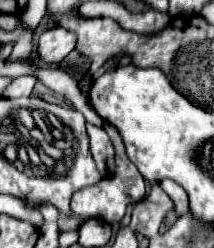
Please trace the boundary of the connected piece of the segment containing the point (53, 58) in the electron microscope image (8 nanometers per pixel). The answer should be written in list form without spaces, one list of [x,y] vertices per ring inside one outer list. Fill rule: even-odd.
[[[51,27],[39,35],[39,57],[49,65],[61,63],[77,43],[77,35],[65,27]]]

